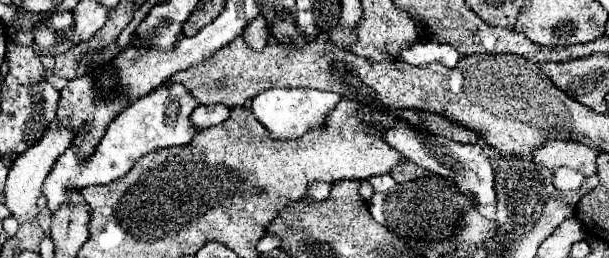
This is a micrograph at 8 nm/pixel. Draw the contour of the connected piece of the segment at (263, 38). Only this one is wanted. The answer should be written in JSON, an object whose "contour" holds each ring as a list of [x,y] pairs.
{"contour":[[[256,16],[246,28],[244,28],[244,38],[246,38],[246,44],[252,48],[252,50],[262,50],[266,48],[268,44],[268,36],[270,36],[270,28],[266,28],[266,20],[264,16]]]}

